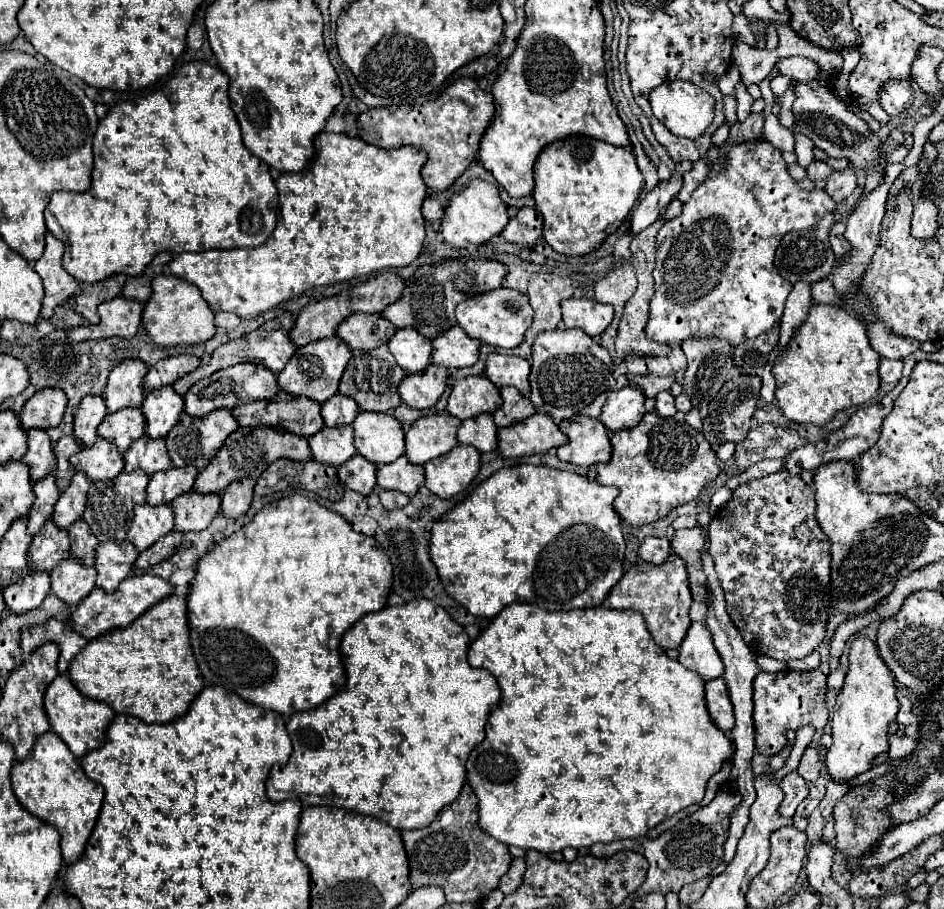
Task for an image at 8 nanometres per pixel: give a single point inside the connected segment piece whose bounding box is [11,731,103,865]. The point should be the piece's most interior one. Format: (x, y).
(49, 783)

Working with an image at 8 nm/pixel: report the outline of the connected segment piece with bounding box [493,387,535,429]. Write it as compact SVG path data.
M503 387L501 397L503 397L503 405L499 407L499 411L493 413L495 425L499 429L509 427L511 423L515 423L519 419L527 419L535 413L535 407L531 405L531 401L527 397L523 397L515 387Z

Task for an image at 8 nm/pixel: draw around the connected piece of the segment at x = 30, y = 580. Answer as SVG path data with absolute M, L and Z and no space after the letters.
M29 573L19 583L3 589L5 603L11 613L21 615L31 609L37 609L49 593L49 575L35 575Z

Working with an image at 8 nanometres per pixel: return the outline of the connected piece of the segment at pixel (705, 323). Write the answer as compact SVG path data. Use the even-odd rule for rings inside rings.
M765 139L721 147L711 145L707 151L707 165L707 179L693 191L691 199L683 205L681 215L665 221L657 233L657 263L653 269L655 297L651 299L651 315L645 327L649 339L657 343L681 345L683 339L691 337L719 337L735 347L779 323L791 283L783 281L775 271L775 249L785 233L813 227L817 219L837 207L825 189L803 191L789 175L781 149ZM721 157L725 157L725 169L715 173L713 165L719 163Z

